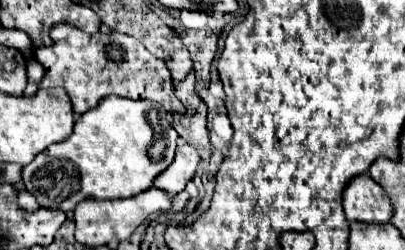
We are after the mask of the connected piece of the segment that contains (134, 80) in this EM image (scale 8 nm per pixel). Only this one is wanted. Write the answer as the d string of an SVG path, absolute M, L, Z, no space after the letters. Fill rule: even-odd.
M53 25L51 47L35 49L35 59L45 67L45 77L39 83L41 89L63 87L71 99L75 113L85 113L93 109L99 99L107 95L121 95L129 99L149 99L165 107L165 111L181 111L181 101L175 97L173 83L165 61L157 59L149 49L137 39L121 33L95 33L87 35L71 25ZM111 47L119 47L123 53L121 61L109 57Z

